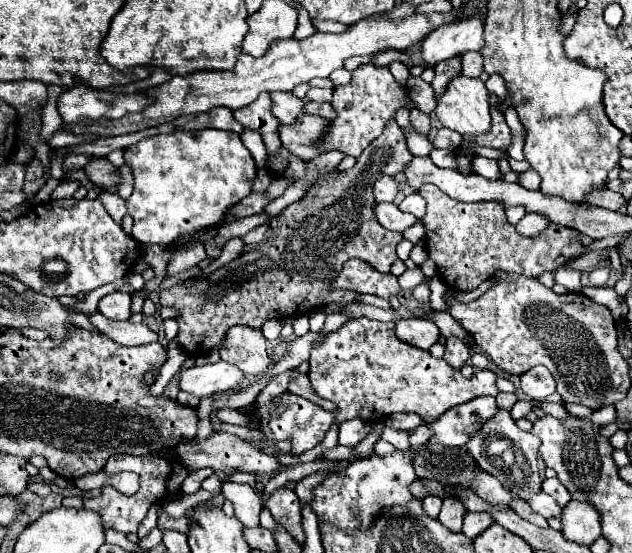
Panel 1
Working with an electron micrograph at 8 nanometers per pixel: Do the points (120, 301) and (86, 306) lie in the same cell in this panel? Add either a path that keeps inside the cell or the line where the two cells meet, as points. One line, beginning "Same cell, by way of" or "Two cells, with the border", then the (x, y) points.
Two cells, with the border (98, 310), (98, 304), (100, 300), (104, 296), (106, 296), (106, 294), (111, 294), (112, 292), (119, 291)

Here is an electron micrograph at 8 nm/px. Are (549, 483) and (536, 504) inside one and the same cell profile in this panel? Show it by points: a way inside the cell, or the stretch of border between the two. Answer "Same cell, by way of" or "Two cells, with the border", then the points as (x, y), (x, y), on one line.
Two cells, with the border (542, 489), (547, 495), (552, 496), (562, 509)

